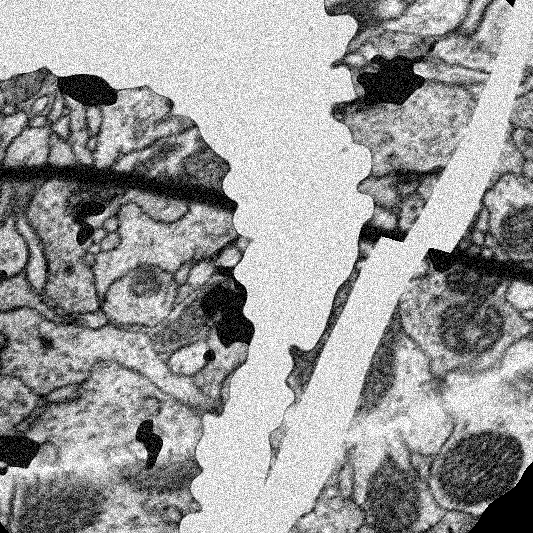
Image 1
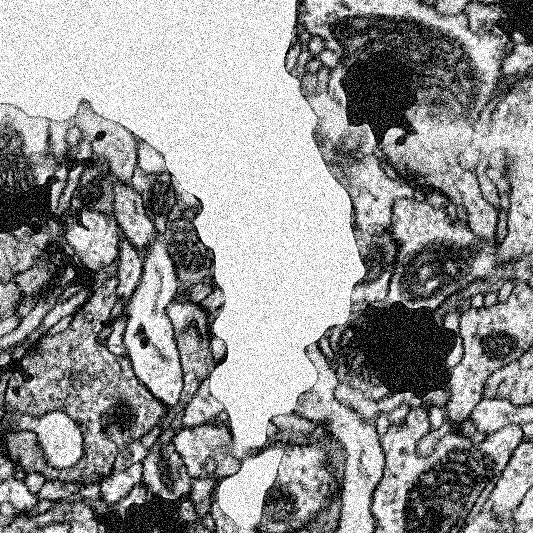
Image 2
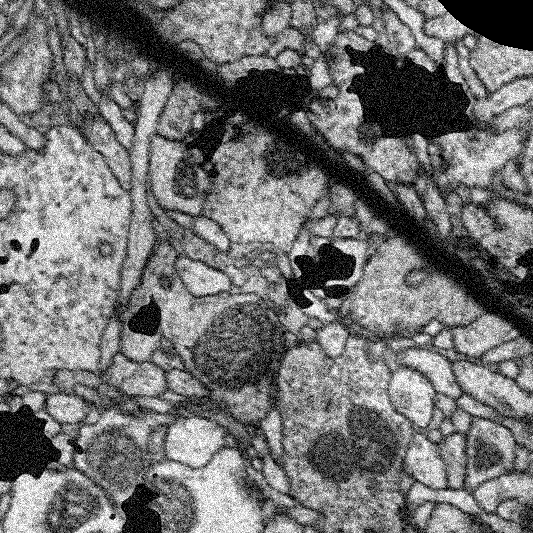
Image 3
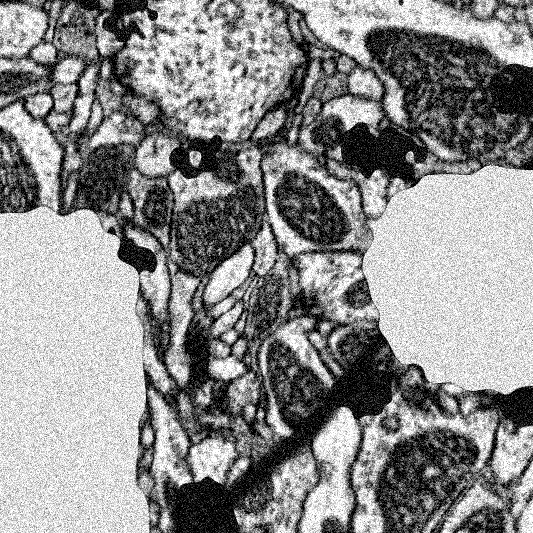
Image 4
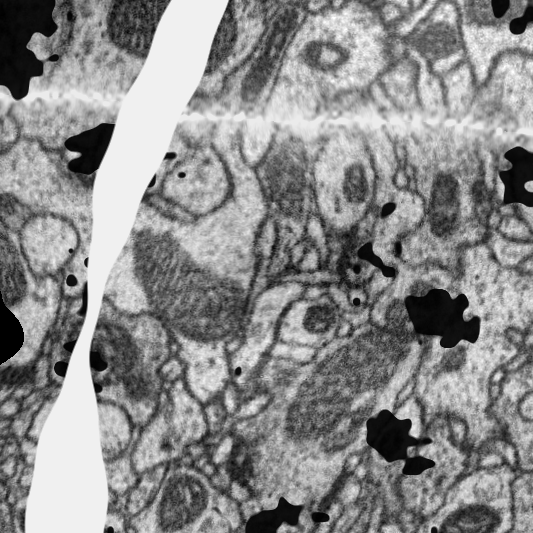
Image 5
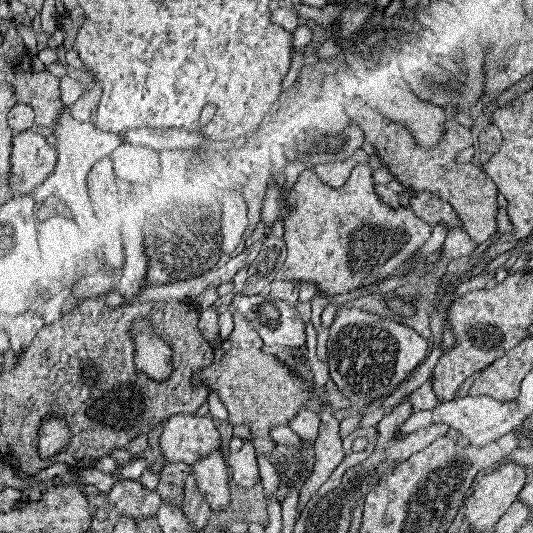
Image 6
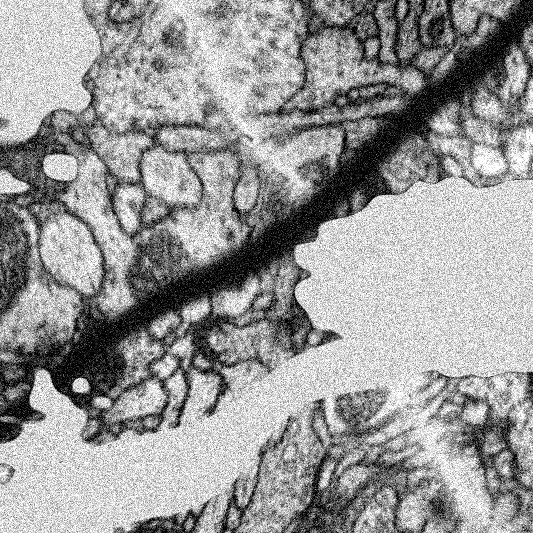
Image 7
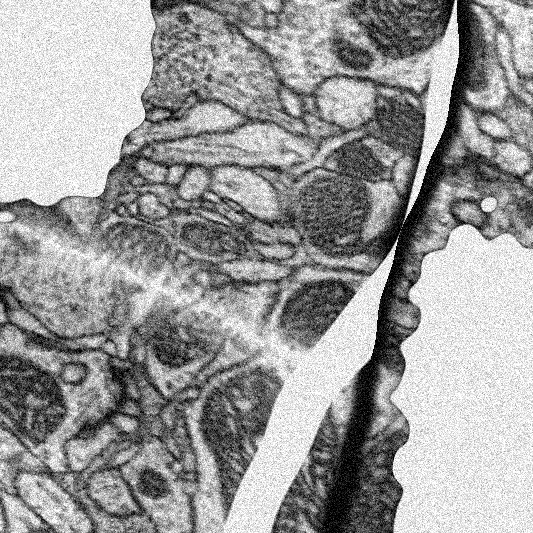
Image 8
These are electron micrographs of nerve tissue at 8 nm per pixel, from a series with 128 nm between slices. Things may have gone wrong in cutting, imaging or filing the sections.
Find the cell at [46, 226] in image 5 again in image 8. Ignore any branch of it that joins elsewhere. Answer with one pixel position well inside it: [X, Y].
[347, 103]

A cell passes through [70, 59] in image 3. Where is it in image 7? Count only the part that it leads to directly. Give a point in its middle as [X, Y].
[385, 11]

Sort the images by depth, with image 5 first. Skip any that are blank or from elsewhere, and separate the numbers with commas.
5, 1, 7, 3, 6, 2, 4, 8

